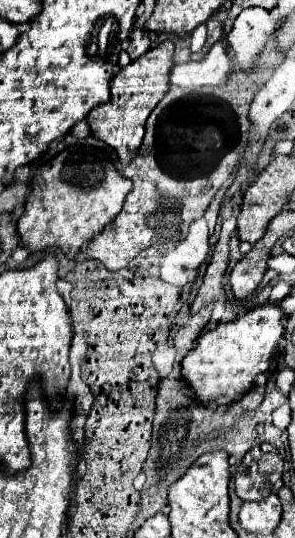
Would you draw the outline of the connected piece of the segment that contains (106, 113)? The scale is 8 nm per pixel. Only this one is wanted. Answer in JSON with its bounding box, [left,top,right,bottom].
[86,41,174,163]

